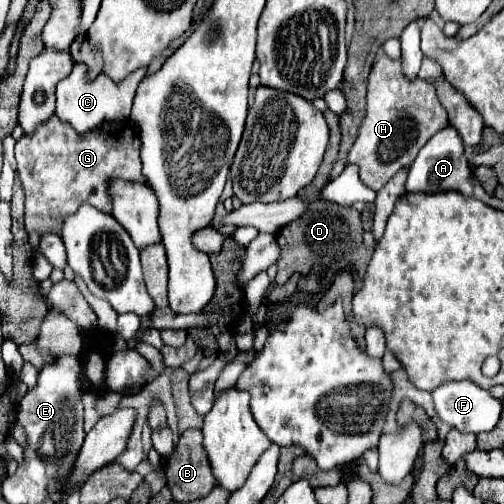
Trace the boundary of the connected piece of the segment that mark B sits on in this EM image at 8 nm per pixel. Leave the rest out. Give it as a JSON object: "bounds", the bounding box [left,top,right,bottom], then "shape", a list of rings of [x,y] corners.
{"bounds":[166,429,216,501],"shape":[[[190,429],[180,435],[180,441],[166,461],[166,485],[174,501],[204,499],[216,479],[202,447],[202,431]]]}

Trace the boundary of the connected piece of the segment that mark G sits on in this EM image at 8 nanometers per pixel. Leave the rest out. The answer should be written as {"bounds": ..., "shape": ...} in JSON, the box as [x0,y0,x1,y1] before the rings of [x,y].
{"bounds":[16,115,144,235],"shape":[[[52,115],[48,123],[38,125],[36,133],[22,135],[16,141],[16,161],[26,195],[26,231],[36,231],[40,235],[46,231],[60,233],[64,217],[76,213],[82,203],[90,203],[96,209],[110,213],[110,197],[106,193],[108,179],[118,177],[124,181],[144,183],[138,149],[140,137],[130,125],[76,133],[56,115]]]}

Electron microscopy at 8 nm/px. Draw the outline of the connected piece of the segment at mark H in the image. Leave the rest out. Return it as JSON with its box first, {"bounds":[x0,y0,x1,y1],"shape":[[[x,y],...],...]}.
{"bounds":[346,57,448,191],"shape":[[[380,57],[368,75],[366,85],[366,115],[360,123],[356,141],[348,153],[346,165],[358,165],[360,181],[374,191],[380,191],[402,167],[412,165],[426,141],[446,127],[448,115],[436,99],[436,89],[428,81],[408,81],[402,75],[400,61]]]}

